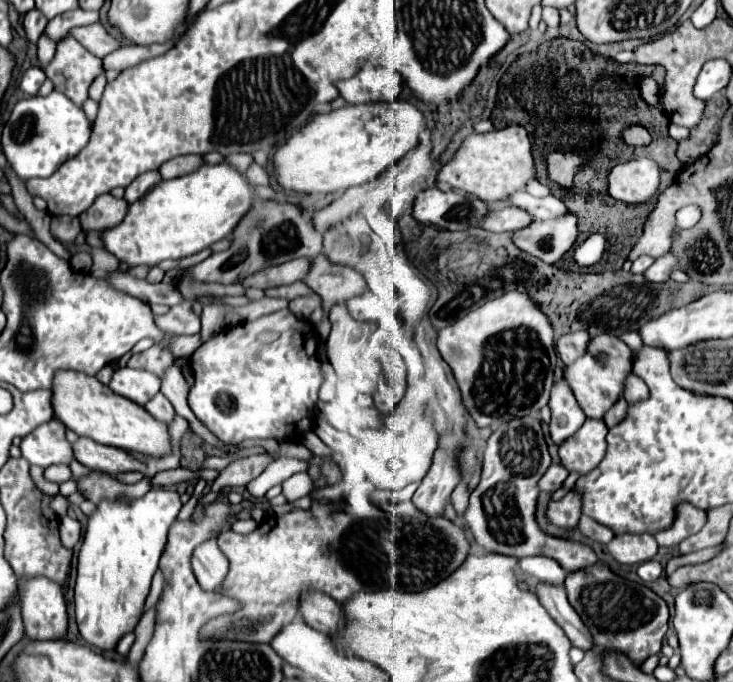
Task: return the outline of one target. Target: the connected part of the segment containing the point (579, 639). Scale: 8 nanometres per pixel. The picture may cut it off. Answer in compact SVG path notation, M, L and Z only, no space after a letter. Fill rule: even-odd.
M537 584L537 598L543 602L549 616L565 630L567 638L571 640L575 648L581 648L583 652L593 650L591 632L587 630L587 626L583 624L575 608L569 604L563 586L539 586Z

